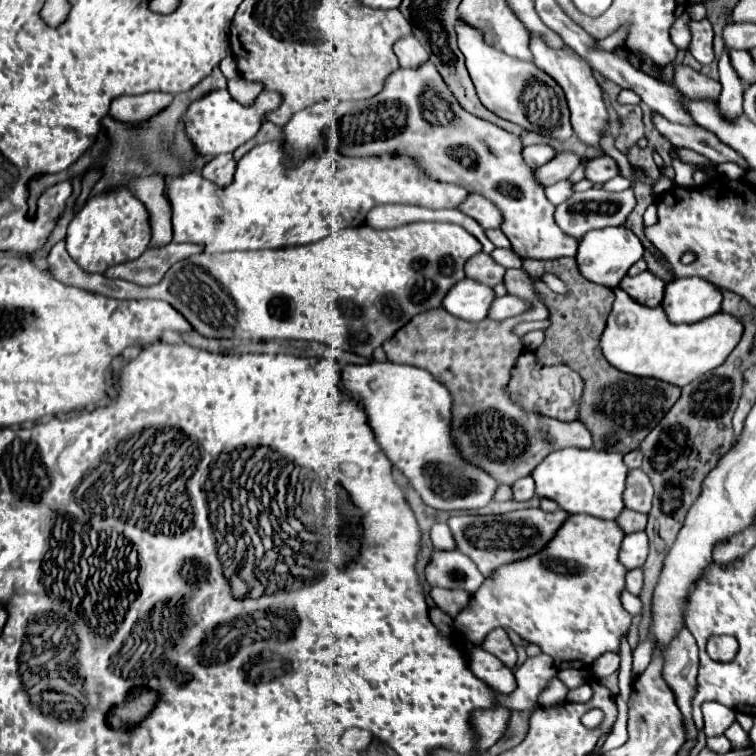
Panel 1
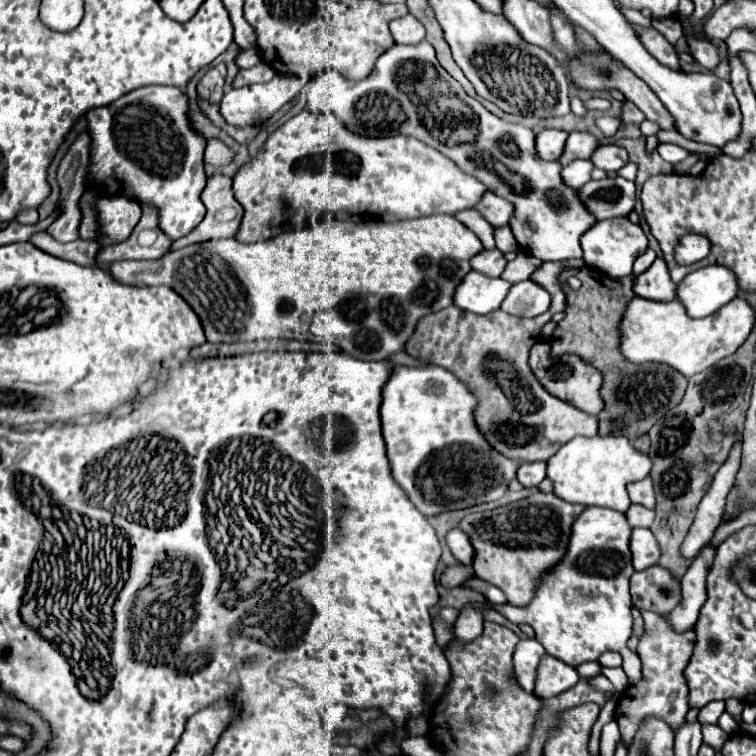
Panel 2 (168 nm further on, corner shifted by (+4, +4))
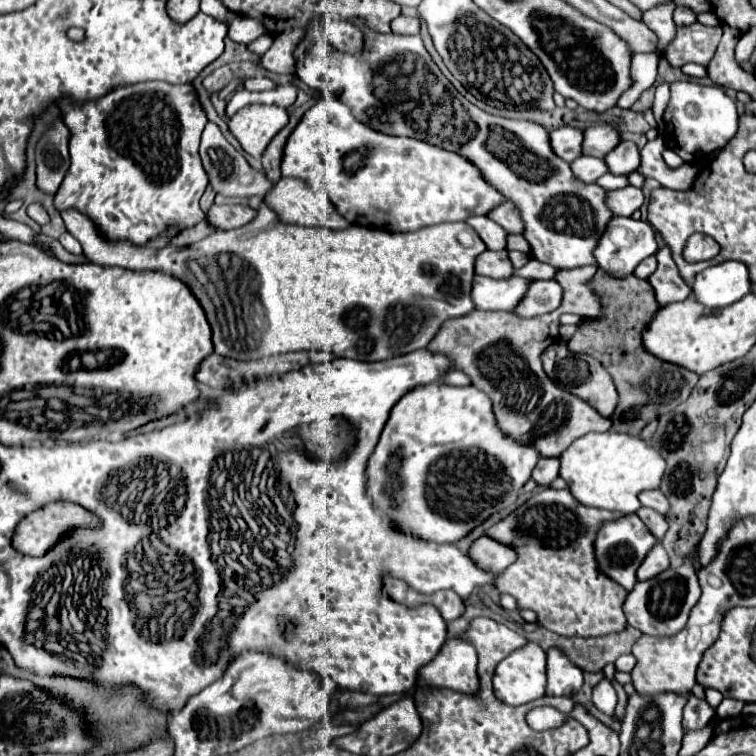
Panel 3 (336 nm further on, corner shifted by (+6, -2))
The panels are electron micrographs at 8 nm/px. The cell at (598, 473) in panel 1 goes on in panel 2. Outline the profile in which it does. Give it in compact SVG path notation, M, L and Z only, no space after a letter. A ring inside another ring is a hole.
M577 436L569 440L555 456L547 460L547 478L553 482L553 494L575 504L583 506L601 506L617 512L629 508L627 482L641 480L649 474L651 460L647 454L633 450L631 442L623 436Z

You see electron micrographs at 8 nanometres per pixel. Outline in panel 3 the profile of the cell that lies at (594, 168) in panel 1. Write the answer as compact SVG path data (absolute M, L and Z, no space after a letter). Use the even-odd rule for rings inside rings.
M621 142L605 156L611 174L631 174L641 166L641 154L635 142Z

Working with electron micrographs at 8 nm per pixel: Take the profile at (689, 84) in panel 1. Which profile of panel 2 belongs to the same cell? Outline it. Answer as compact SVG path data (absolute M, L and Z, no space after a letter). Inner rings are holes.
M635 26L635 30L639 32L641 42L645 44L645 48L667 68L671 70L681 70L679 60L677 60L677 52L675 46L671 46L657 30L647 30L647 28L639 28Z

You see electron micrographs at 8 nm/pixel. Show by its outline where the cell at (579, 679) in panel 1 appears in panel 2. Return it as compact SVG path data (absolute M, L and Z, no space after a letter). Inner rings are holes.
M585 662L585 664L577 666L575 670L579 672L579 676L581 676L581 678L591 678L591 676L595 676L595 674L599 674L599 672L601 672L601 666L599 666L597 662Z

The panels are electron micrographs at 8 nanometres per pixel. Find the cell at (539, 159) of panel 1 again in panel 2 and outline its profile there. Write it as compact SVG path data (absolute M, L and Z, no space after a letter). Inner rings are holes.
M543 130L543 132L539 132L537 138L535 138L537 156L541 156L543 160L557 160L563 152L567 136L569 134L563 132L563 130Z

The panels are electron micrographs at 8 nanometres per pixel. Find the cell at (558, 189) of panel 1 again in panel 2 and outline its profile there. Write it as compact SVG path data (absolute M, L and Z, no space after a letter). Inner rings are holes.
M573 160L567 168L561 170L563 184L567 184L569 188L581 188L591 180L591 170L593 164L589 160Z

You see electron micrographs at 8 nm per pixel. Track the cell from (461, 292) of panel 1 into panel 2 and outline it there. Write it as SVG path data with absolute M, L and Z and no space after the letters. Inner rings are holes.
M471 270L455 290L453 304L473 314L489 314L497 310L507 296L511 284L501 278L489 278Z

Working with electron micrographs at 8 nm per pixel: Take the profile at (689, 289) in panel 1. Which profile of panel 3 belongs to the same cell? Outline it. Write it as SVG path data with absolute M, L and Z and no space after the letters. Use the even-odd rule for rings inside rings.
M727 260L697 274L691 288L695 298L709 308L729 306L751 292L749 270L743 262Z

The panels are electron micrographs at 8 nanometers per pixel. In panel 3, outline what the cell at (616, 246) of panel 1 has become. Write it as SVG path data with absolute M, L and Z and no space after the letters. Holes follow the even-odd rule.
M615 216L599 240L595 258L597 258L599 268L605 268L611 276L623 278L627 274L631 274L641 260L645 260L647 256L653 256L655 252L657 252L657 240L655 240L655 230L653 230L653 226L649 226L649 222Z

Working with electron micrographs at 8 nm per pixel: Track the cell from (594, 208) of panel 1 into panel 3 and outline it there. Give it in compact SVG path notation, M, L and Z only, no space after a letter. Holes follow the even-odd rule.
M635 186L613 190L607 196L607 206L613 210L615 216L631 216L635 210L641 208L643 202L645 202L645 196L641 188L635 188Z

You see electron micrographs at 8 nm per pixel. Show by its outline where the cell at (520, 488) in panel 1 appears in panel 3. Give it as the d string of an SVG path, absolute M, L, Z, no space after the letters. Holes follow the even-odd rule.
M541 458L533 470L533 480L541 486L549 486L559 476L559 458Z

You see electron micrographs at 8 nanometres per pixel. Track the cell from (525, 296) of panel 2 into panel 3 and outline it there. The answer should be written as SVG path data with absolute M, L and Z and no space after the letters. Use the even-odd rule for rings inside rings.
M535 280L531 282L527 296L515 308L515 314L523 318L541 316L557 310L561 300L563 300L563 288L559 286L557 280Z

